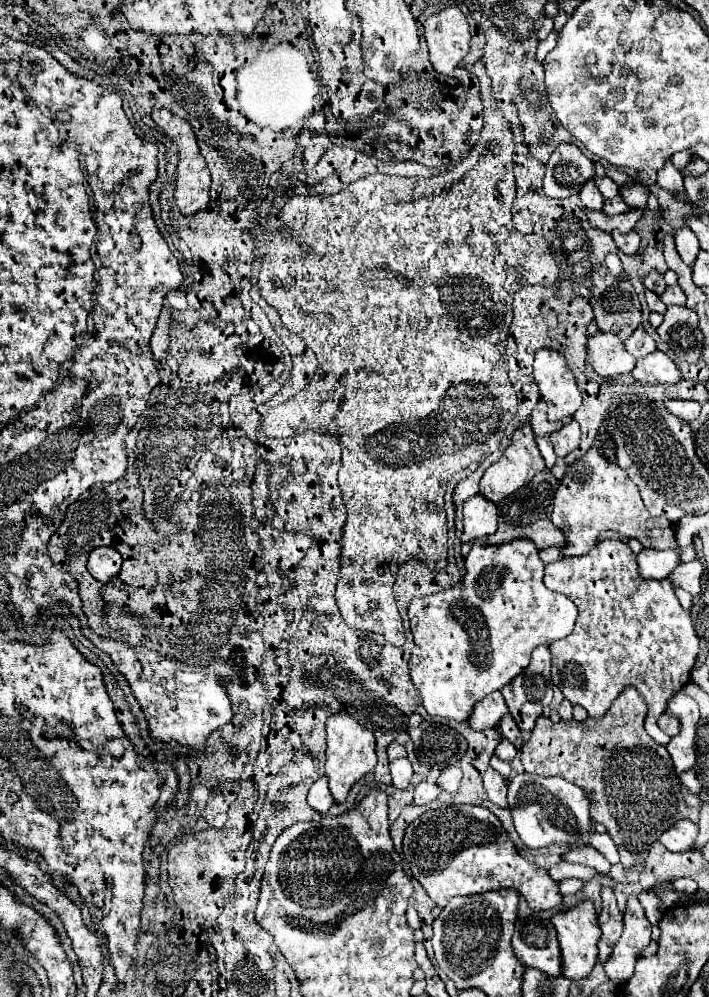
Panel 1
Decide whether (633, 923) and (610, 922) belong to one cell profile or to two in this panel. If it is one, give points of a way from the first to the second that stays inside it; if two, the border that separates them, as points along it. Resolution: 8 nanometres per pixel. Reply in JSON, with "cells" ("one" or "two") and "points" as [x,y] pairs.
{"cells":"two","points":[[604,964],[606,964],[611,959],[614,947],[618,944],[618,941],[622,936],[622,911]]}

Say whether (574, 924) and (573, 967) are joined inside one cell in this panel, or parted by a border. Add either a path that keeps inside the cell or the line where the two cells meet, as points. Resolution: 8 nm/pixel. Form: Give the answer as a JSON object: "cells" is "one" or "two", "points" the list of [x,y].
{"cells":"one","points":[[574,946]]}

